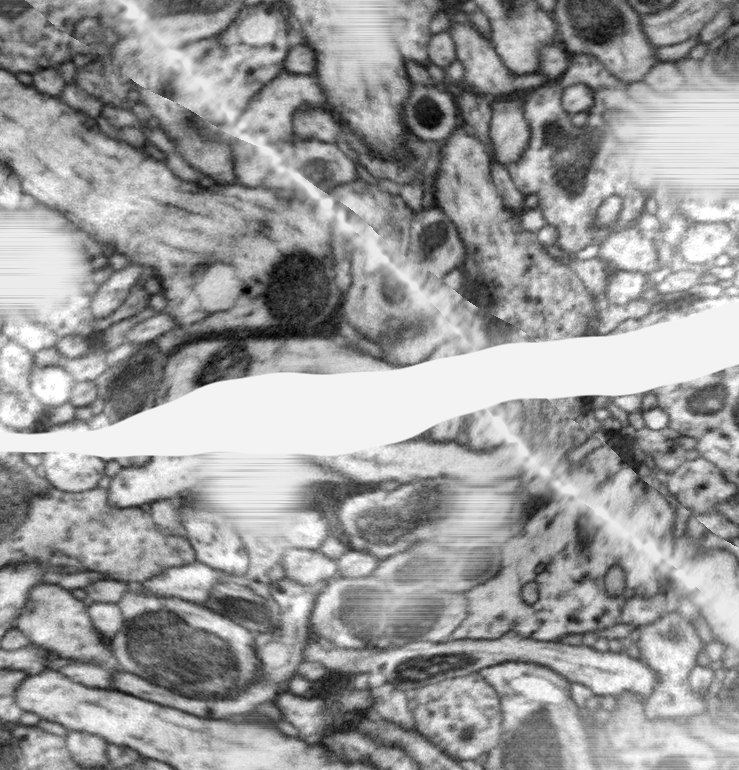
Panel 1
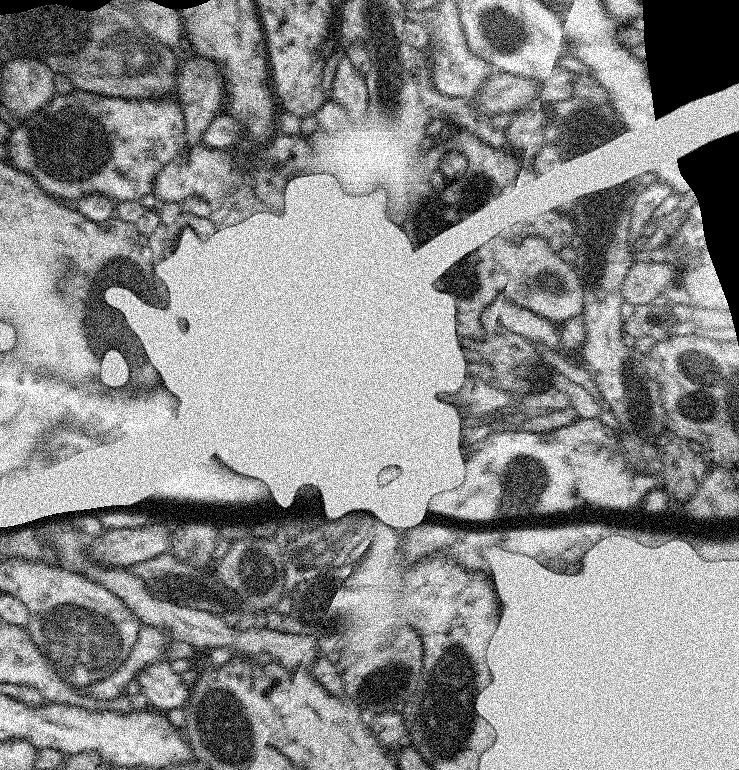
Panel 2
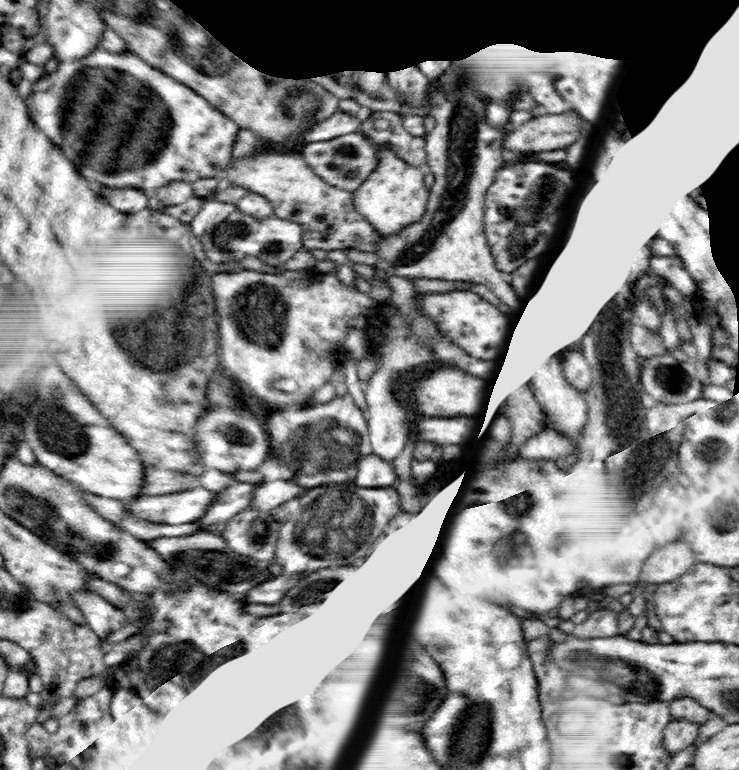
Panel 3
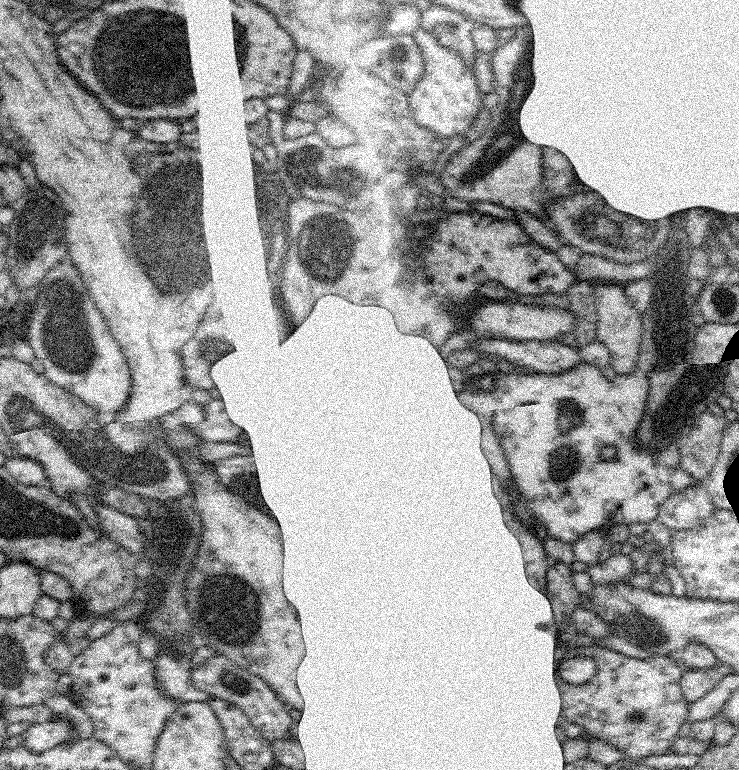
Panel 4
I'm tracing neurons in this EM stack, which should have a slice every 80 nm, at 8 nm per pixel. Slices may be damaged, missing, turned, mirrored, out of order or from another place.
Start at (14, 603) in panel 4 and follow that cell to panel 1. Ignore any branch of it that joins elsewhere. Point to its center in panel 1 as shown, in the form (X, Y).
(88, 750)

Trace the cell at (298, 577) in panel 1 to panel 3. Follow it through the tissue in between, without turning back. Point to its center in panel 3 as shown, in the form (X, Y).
(267, 498)

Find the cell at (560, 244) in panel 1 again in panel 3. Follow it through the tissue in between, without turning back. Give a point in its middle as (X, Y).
(534, 209)

